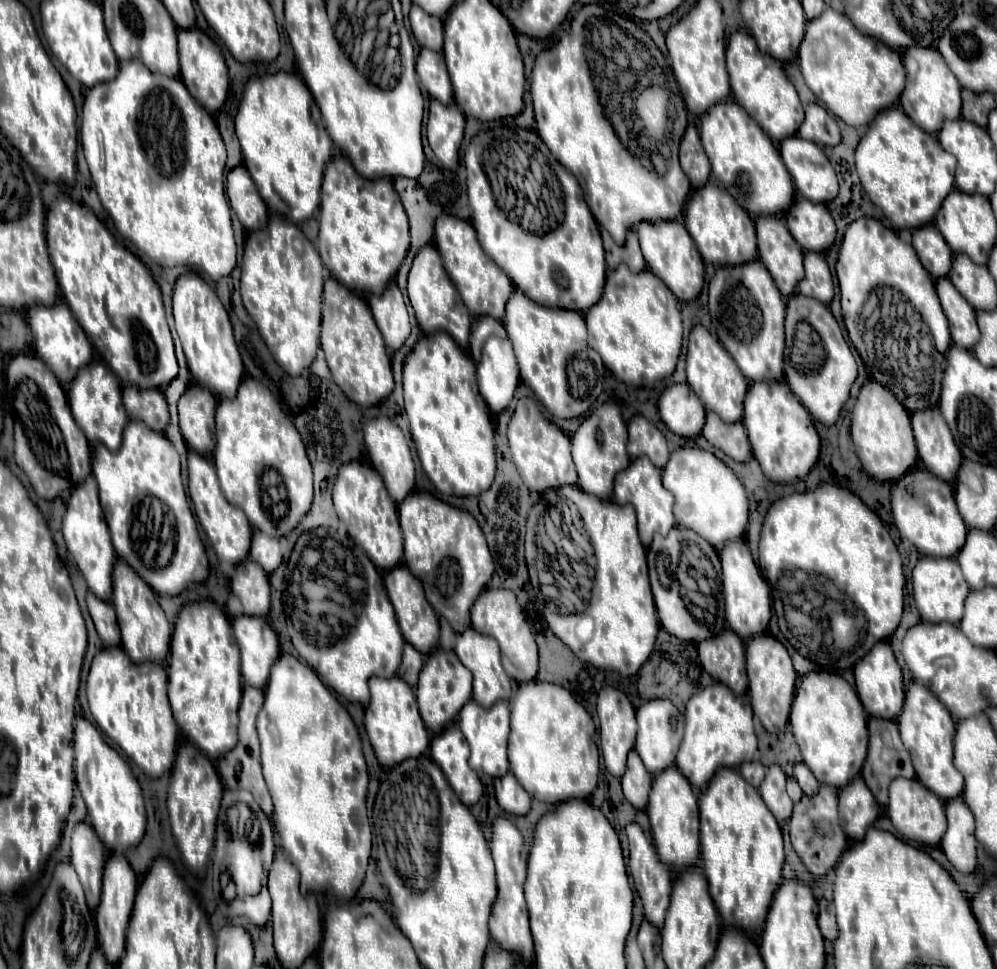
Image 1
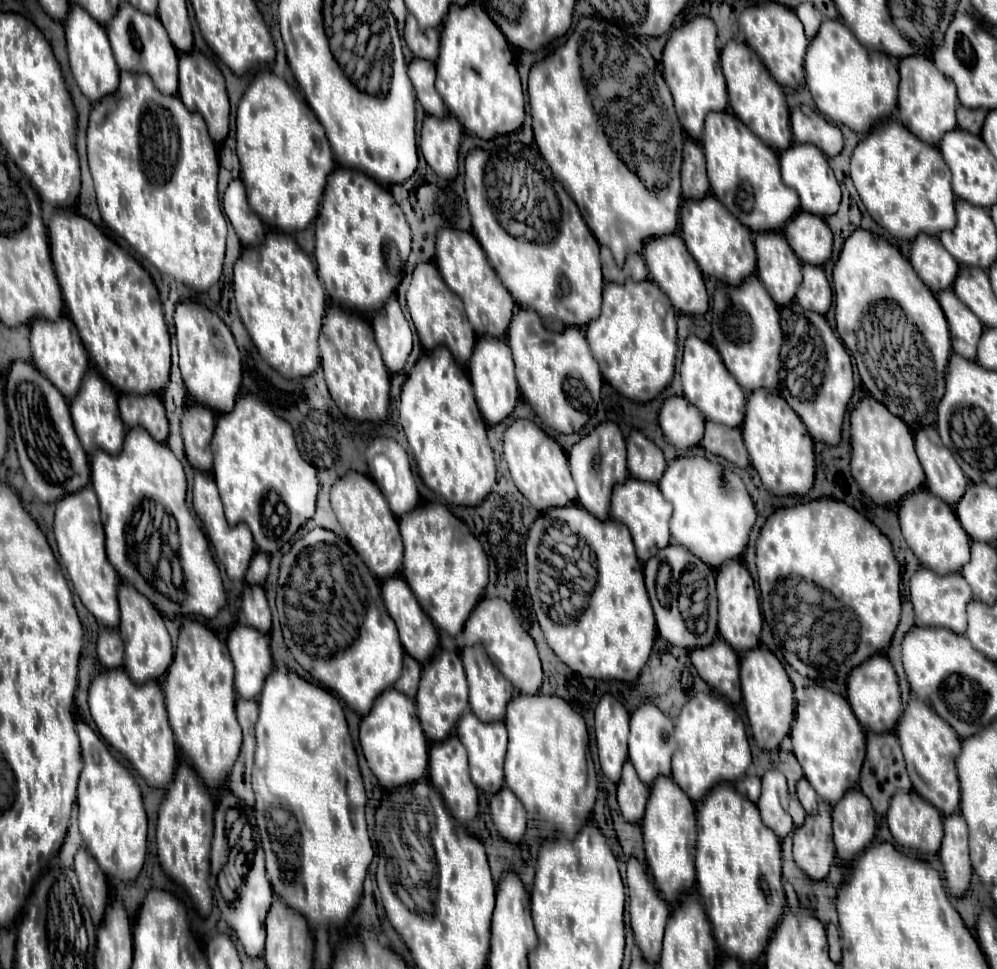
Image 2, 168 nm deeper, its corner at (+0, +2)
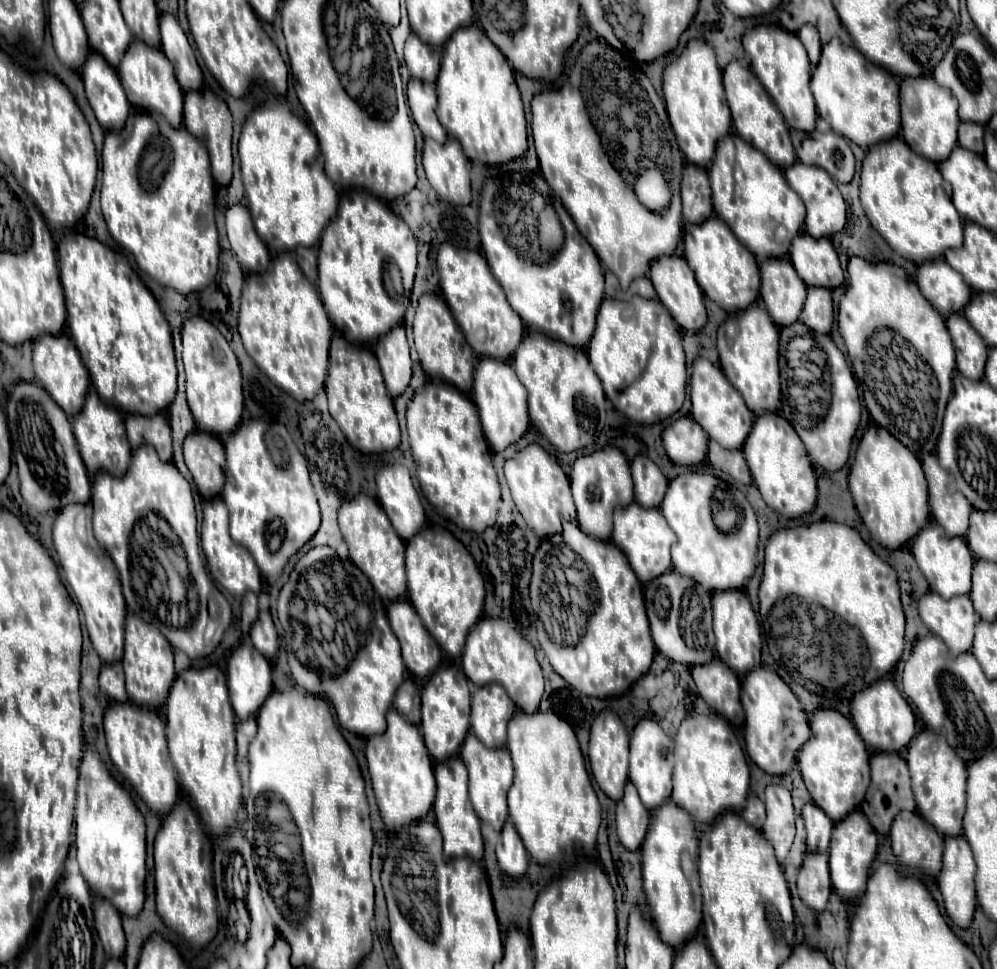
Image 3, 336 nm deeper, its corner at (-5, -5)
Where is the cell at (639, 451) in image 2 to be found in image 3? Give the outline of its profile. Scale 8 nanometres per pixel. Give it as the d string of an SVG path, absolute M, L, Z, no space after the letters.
M637 455L631 463L633 483L635 483L635 501L645 509L661 505L661 499L667 491L669 481L663 477L661 469L645 455Z

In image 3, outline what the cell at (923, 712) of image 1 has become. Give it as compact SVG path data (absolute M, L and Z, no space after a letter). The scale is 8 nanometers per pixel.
M925 729L915 735L909 745L909 753L905 753L905 761L911 771L911 789L917 803L917 813L937 829L943 837L961 835L961 819L965 813L965 779L967 769L953 749L945 743L943 735L933 735L933 731Z

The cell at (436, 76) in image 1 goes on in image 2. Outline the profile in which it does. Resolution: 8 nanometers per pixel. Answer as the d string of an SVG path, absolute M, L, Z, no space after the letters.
M416 58L408 66L408 76L412 80L414 92L416 92L418 100L422 102L424 110L428 114L434 114L434 116L444 116L446 114L446 106L444 106L444 100L440 98L440 94L438 94L438 90L434 86L436 64L430 62L430 60Z

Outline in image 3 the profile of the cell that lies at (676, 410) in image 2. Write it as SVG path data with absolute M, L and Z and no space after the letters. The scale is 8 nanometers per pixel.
M681 417L663 431L667 457L675 465L699 465L707 455L707 435L691 417Z

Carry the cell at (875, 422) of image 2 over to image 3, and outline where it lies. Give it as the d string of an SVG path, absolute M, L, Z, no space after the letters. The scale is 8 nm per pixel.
M877 425L869 427L857 445L849 471L849 491L871 539L885 549L905 547L929 521L927 483L921 463L905 445L897 443L889 431Z

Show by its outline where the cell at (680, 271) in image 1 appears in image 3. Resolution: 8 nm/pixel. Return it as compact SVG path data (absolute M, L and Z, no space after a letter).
M671 255L665 259L657 259L657 263L651 263L651 283L657 291L659 301L667 307L667 311L673 315L675 323L683 331L699 331L705 325L707 313L703 305L703 295L697 287L697 281L693 279L693 271L689 271L689 265L683 257Z

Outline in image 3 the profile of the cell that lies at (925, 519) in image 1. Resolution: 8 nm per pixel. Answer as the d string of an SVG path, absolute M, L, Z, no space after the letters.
M929 523L925 529L921 529L919 535L911 541L911 553L925 575L929 589L933 593L939 593L943 599L951 599L955 595L969 595L971 593L971 567L973 567L973 555L965 543L965 539L949 539L941 527L935 523Z

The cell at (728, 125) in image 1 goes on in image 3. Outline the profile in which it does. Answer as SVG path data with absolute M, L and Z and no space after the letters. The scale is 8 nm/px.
M739 135L721 139L715 159L707 171L713 191L713 209L733 235L759 259L783 259L789 255L793 237L805 223L805 205L785 183L783 171L773 167L761 151L753 151Z

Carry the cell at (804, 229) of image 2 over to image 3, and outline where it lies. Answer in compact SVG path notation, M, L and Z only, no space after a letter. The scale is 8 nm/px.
M801 233L793 239L789 259L807 287L837 289L843 283L843 269L829 239L809 239Z

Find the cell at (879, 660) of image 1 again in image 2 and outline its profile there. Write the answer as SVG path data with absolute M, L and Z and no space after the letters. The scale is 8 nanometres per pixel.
M874 654L868 660L864 660L860 666L856 666L848 676L848 702L858 718L858 722L872 730L872 732L892 732L896 726L896 720L902 712L902 700L900 700L900 688L898 688L898 676L894 672L894 666L884 654Z

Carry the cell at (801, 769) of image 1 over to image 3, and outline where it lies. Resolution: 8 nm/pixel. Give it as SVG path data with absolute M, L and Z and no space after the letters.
M807 803L801 815L807 829L807 853L827 851L833 831L833 821L815 803Z

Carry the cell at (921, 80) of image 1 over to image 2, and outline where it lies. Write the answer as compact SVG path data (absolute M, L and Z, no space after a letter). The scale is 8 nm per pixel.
M906 56L900 60L900 94L898 94L898 110L900 110L900 122L920 140L926 144L938 144L944 136L944 132L950 132L956 128L956 86L952 80L948 80L932 60L926 56Z

